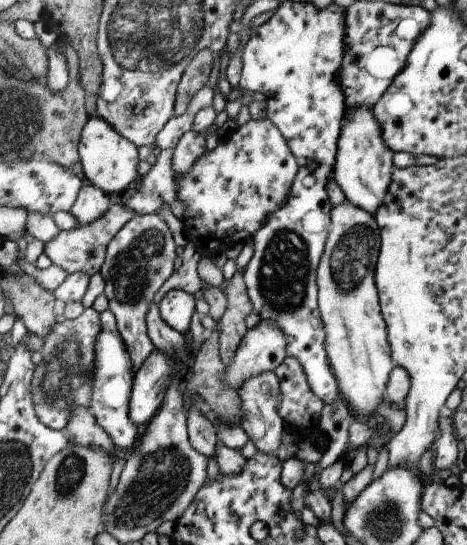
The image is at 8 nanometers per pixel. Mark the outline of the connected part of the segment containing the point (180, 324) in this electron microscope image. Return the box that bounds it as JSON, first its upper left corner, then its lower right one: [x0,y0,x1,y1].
[160,290,195,336]

